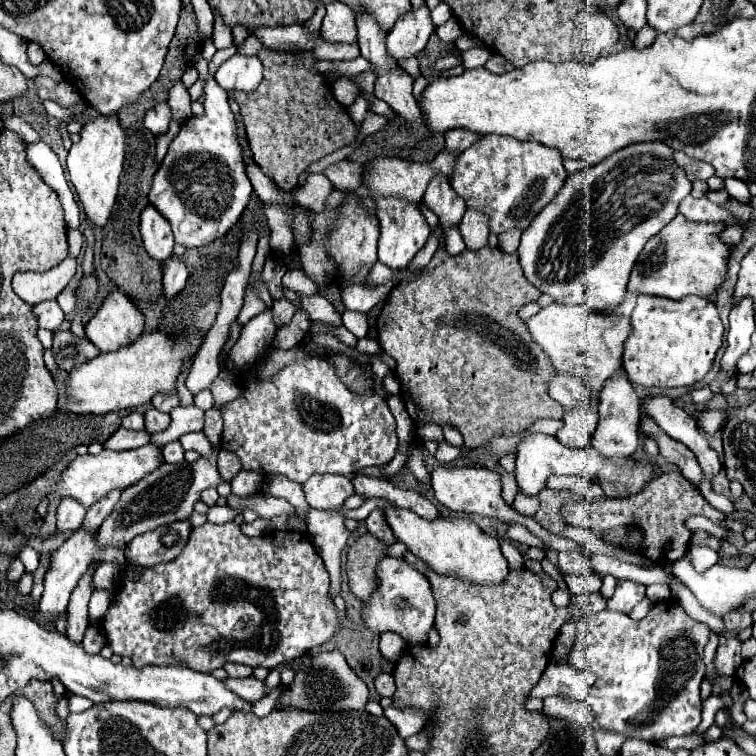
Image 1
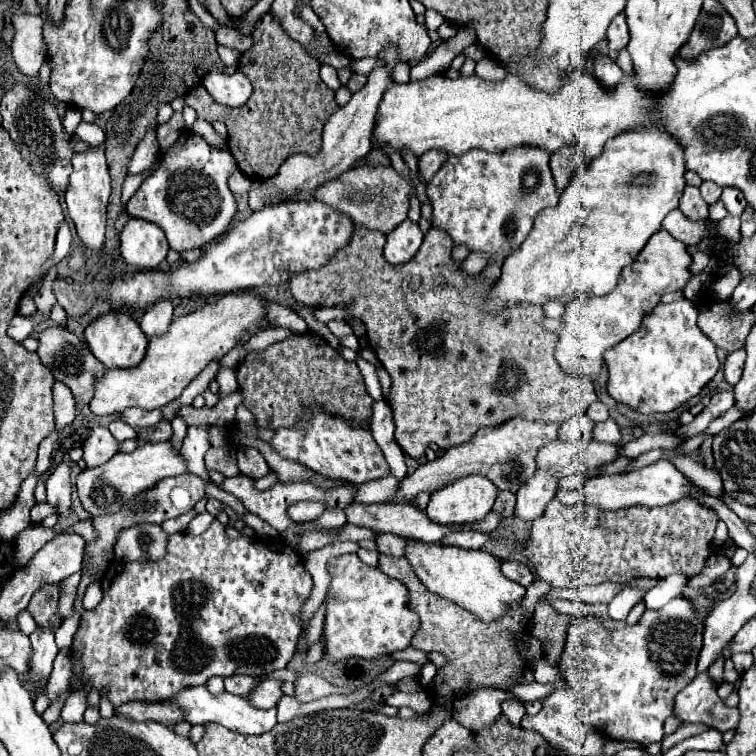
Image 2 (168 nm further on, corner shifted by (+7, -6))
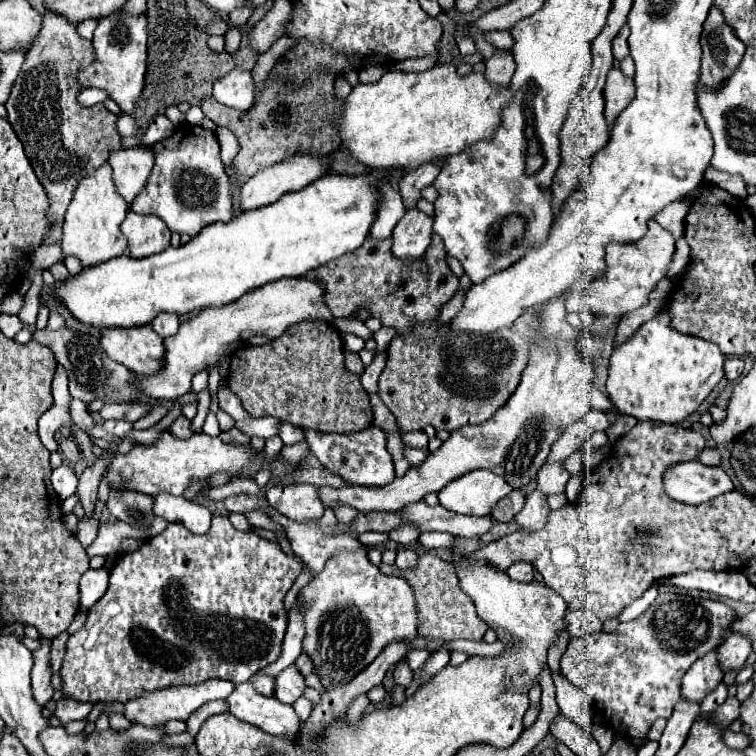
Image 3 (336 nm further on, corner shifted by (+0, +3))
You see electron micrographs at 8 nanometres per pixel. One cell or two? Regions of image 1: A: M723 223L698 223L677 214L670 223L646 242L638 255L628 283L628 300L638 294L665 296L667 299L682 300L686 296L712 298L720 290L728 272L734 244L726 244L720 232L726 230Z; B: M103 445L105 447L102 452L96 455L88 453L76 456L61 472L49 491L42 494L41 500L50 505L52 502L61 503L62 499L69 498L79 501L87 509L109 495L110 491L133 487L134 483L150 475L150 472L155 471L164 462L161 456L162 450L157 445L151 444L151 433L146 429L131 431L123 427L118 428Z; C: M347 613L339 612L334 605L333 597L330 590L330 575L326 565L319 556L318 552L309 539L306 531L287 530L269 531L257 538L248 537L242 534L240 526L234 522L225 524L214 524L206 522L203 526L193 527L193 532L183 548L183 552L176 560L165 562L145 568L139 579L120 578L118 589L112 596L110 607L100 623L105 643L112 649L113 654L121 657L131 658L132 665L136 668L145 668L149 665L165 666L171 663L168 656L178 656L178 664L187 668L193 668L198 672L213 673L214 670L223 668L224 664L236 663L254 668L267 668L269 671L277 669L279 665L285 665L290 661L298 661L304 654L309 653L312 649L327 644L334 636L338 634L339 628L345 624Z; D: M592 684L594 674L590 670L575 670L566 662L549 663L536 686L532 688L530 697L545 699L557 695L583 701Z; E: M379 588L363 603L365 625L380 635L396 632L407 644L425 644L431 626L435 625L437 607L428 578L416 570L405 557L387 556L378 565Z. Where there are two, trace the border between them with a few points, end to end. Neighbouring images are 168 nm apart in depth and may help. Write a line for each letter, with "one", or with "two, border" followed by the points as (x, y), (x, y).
A: one
B: two, border (150, 443), (122, 450), (104, 447)
C: one
D: one
E: one

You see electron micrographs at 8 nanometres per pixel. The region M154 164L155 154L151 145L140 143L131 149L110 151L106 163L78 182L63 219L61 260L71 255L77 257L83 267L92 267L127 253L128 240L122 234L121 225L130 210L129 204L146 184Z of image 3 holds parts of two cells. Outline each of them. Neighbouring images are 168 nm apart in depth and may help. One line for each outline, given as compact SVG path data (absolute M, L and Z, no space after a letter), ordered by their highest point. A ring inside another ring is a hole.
M140 143L131 149L110 151L107 163L113 169L118 193L121 193L128 204L132 204L152 172L155 154L151 145Z
M110 163L102 164L82 178L63 219L61 260L71 255L77 257L83 267L92 267L127 253L128 240L122 234L121 225L129 210L129 204L117 191Z

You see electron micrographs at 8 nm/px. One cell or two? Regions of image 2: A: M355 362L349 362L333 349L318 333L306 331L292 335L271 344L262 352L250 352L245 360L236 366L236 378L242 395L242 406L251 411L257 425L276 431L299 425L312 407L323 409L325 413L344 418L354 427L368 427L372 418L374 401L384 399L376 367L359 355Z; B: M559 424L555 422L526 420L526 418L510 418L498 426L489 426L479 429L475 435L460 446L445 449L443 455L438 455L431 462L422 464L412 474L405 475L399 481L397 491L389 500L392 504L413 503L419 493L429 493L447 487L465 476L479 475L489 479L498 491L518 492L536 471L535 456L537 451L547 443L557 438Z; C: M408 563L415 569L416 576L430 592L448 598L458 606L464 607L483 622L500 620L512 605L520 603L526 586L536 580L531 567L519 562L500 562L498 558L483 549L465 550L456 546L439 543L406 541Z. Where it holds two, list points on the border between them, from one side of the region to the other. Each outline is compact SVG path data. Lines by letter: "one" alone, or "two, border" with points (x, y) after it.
A: two, border (356, 361), (365, 389), (374, 400)
B: one
C: two, border (501, 562), (499, 564), (500, 571), (509, 579), (525, 586)

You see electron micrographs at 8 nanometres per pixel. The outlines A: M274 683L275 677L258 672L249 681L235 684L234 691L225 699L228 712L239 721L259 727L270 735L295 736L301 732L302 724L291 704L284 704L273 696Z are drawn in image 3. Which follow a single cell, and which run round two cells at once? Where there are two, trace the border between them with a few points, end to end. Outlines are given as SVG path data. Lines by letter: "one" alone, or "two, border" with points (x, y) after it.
A: two, border (249, 681), (258, 692), (265, 696), (272, 696)

